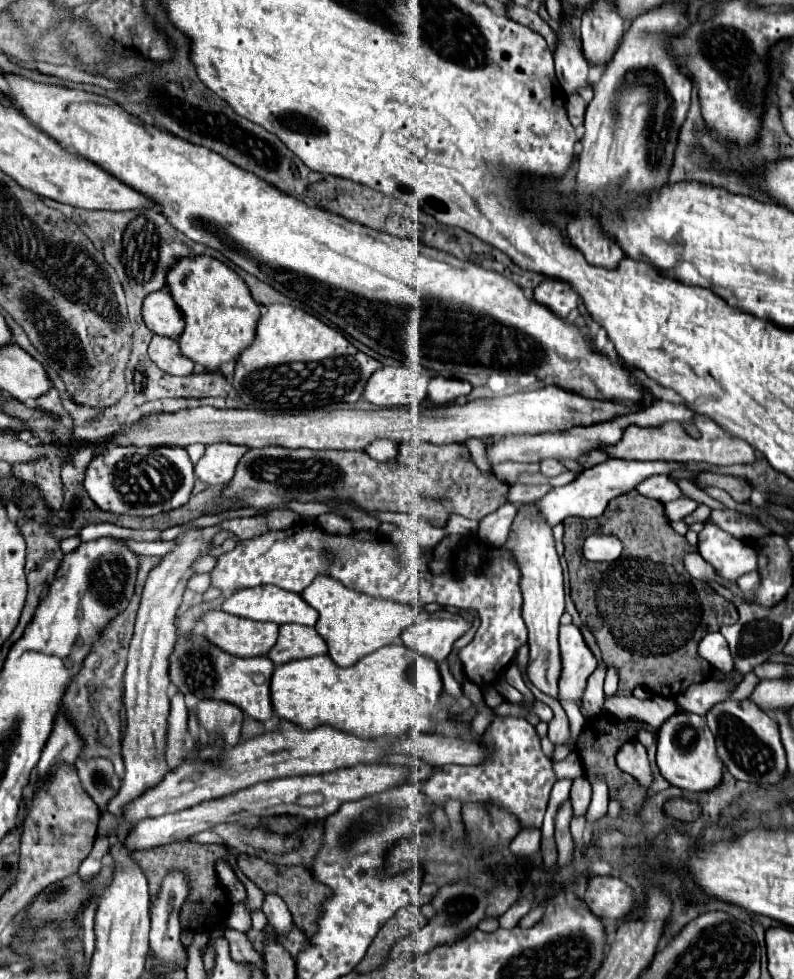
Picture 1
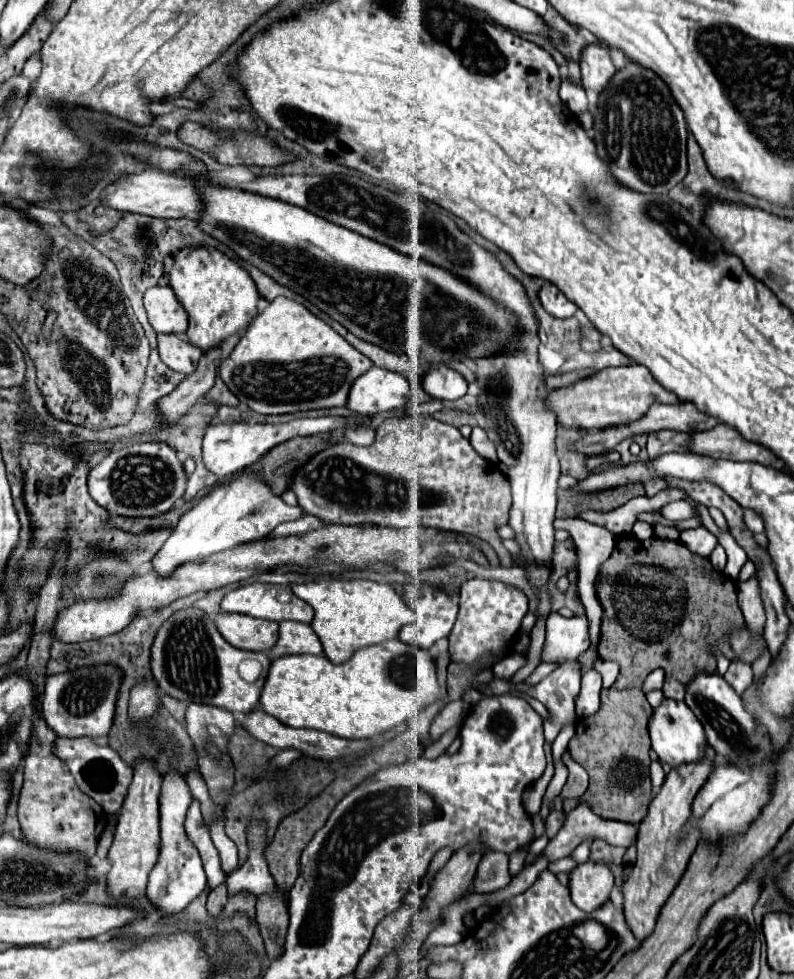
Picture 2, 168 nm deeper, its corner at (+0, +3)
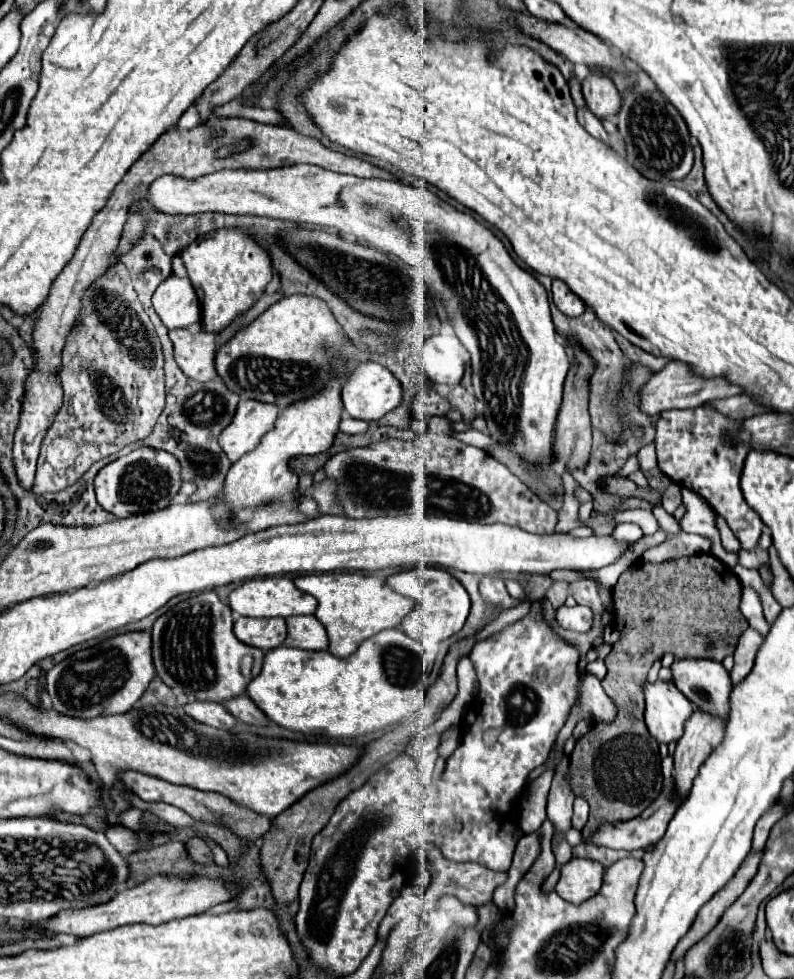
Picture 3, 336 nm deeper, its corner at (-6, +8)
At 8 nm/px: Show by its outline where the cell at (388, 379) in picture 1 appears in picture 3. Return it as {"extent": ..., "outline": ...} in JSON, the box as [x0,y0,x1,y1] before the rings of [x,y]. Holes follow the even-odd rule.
{"extent":[343,362,401,422],"outline":[[[377,362],[359,366],[343,386],[345,412],[351,418],[365,422],[379,420],[389,410],[397,408],[401,396],[401,384]]]}

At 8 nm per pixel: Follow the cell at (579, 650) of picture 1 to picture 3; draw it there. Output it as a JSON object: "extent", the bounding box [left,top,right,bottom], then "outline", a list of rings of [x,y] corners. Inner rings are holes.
{"extent":[557,606,593,632],"outline":[[[561,606],[557,608],[557,622],[561,628],[573,632],[587,632],[593,624],[593,612],[587,606]]]}

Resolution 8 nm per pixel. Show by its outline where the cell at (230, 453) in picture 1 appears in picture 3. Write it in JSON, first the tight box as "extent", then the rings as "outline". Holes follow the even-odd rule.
{"extent":[219,400,277,462],"outline":[[[241,400],[235,418],[219,436],[219,444],[227,458],[237,462],[243,454],[255,450],[261,436],[273,428],[277,412],[277,406],[255,400]]]}

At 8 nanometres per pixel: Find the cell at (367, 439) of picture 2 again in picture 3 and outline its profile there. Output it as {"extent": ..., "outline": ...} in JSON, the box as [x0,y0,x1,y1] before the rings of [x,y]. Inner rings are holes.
{"extent":[339,416,367,434],"outline":[[[345,416],[343,420],[341,420],[341,424],[339,424],[339,430],[343,432],[343,434],[363,434],[363,432],[367,432],[367,422],[363,422],[363,420],[355,420],[355,418],[349,418],[349,416]]]}

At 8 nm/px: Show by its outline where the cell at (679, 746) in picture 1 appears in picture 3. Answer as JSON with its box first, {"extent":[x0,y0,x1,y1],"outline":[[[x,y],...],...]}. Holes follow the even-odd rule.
{"extent":[645,682,693,742],"outline":[[[673,682],[645,684],[645,724],[657,742],[677,742],[693,706]]]}

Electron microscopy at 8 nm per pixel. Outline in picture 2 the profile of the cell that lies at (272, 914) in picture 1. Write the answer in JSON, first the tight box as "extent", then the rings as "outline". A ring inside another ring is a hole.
{"extent":[227,823,277,897],"outline":[[[251,823],[247,839],[251,843],[251,853],[249,853],[245,865],[227,877],[227,893],[229,893],[229,897],[235,897],[239,893],[239,889],[247,889],[257,897],[271,895],[277,889],[277,883],[271,877],[267,863],[263,859],[265,827]]]}

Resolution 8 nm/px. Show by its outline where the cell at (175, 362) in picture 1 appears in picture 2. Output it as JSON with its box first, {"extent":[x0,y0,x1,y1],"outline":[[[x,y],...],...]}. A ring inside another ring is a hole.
{"extent":[157,335,203,375],"outline":[[[159,335],[157,337],[157,351],[165,365],[169,365],[173,371],[191,375],[197,369],[199,357],[203,351],[199,347],[193,347],[189,341],[179,339],[177,335]]]}

